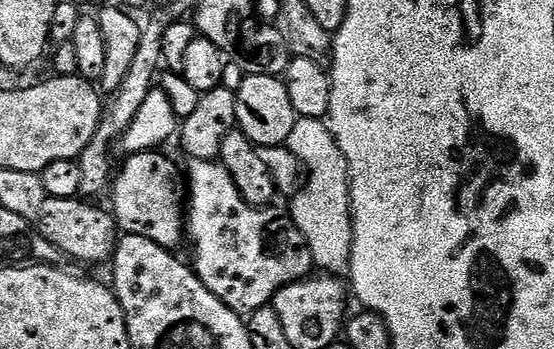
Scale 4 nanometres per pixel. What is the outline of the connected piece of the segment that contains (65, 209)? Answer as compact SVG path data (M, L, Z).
M46 197L43 208L39 208L35 219L35 229L56 250L61 251L66 259L74 258L77 262L108 263L117 246L119 231L117 221L108 209L100 210L89 200L76 198Z

